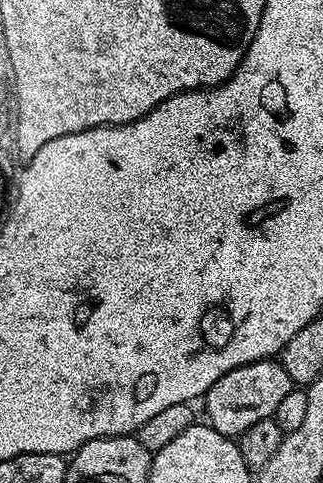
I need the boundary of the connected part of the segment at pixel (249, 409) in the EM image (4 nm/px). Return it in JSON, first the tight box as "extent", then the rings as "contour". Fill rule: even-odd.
{"extent":[203,360,294,440],"contour":[[[266,360],[240,366],[219,376],[219,380],[207,388],[203,399],[204,421],[215,432],[234,440],[240,439],[241,434],[251,428],[251,424],[272,418],[275,408],[279,408],[279,404],[287,397],[287,392],[294,388],[291,376],[287,376],[280,361]]]}

